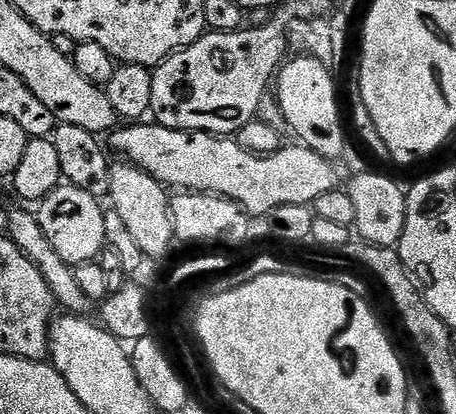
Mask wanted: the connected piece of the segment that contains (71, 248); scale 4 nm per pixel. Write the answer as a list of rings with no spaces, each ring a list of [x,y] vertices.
[[[62,184],[39,203],[35,213],[39,228],[43,228],[43,236],[51,240],[51,248],[55,248],[59,256],[63,256],[67,265],[76,268],[84,262],[97,260],[106,249],[105,210],[102,203],[91,196],[91,192]]]

